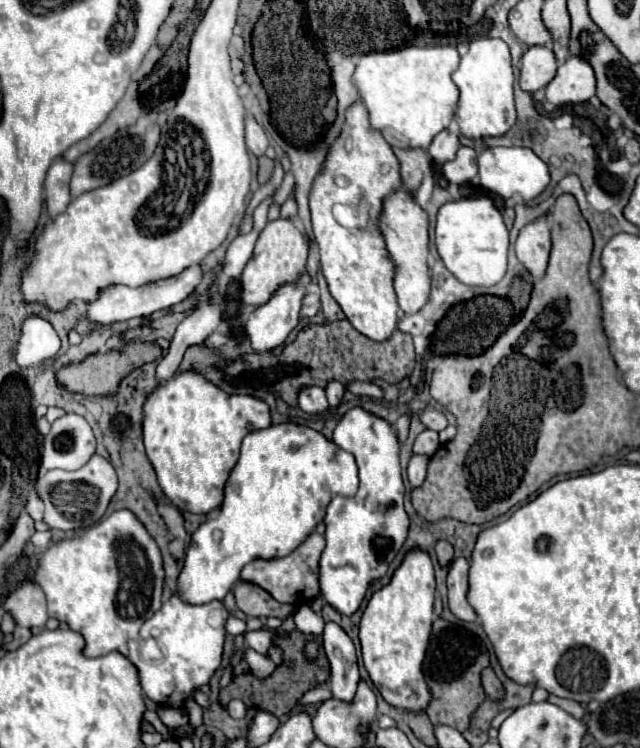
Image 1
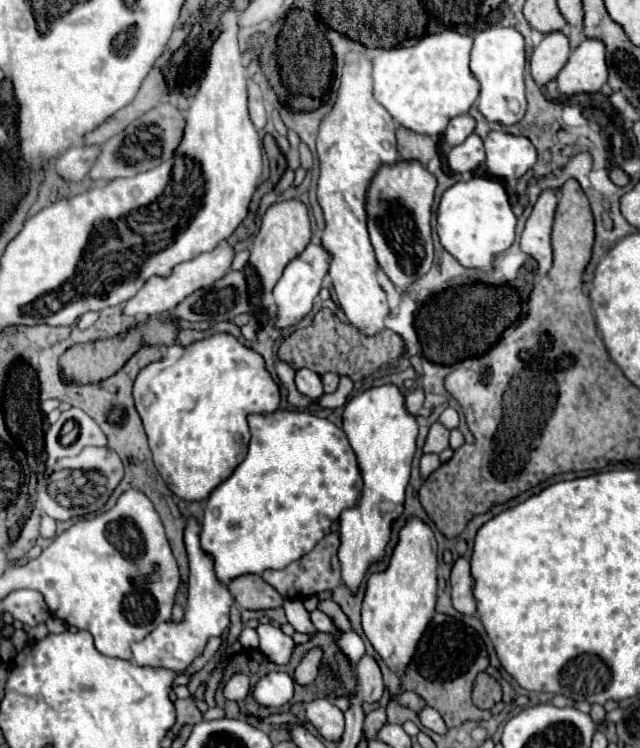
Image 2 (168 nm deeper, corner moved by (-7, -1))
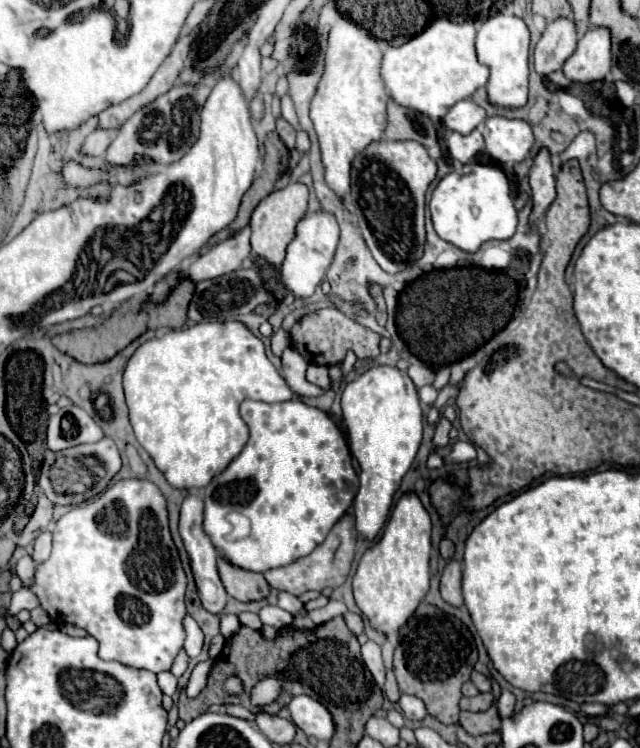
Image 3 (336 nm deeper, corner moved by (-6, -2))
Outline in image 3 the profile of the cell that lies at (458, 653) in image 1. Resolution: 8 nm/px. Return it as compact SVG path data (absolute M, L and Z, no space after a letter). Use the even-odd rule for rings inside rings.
M422 601L412 619L400 629L400 643L394 651L394 673L400 691L420 697L428 713L448 725L456 723L456 703L462 697L460 687L470 679L476 659L476 645L468 627L454 615Z

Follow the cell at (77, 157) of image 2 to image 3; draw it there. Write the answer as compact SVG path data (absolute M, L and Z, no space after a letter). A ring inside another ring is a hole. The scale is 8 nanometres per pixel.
M96 129L88 135L88 139L84 141L82 151L86 155L104 155L108 145L112 143L112 139L116 137L118 129Z

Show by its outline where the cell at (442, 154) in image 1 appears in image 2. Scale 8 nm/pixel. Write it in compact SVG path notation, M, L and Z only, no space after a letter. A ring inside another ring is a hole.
M463 114L449 122L443 140L447 142L447 146L453 148L453 146L459 146L461 142L465 142L465 138L469 134L473 134L473 130L475 130L475 120L469 114Z

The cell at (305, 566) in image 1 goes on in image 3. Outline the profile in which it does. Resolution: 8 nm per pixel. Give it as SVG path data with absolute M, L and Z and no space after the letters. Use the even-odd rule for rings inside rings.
M344 515L328 533L326 541L320 543L310 555L278 569L270 569L264 573L266 581L270 587L278 591L288 591L292 595L302 595L306 591L322 591L324 587L338 587L346 581L354 553L356 553L356 541L358 541L358 531L354 525L354 515Z

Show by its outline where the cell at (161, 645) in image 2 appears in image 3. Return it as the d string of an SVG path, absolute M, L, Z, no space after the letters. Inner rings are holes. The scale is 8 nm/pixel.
M194 493L186 495L186 499L182 503L182 511L180 511L180 535L182 535L184 547L188 551L190 567L192 567L192 573L194 573L194 579L196 579L196 587L198 587L198 595L200 595L200 601L202 601L204 609L208 609L210 613L220 613L224 609L226 601L228 601L228 595L226 595L226 589L224 589L224 585L222 585L222 581L218 577L218 569L216 569L218 551L212 545L208 533L204 531L202 521L204 521L204 501Z

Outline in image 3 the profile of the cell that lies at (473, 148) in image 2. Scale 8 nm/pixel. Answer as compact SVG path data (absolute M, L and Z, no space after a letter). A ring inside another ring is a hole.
M474 129L468 135L460 135L456 131L448 131L446 133L446 147L448 147L450 155L456 161L468 163L484 149L484 137L482 137L482 133L478 129Z

